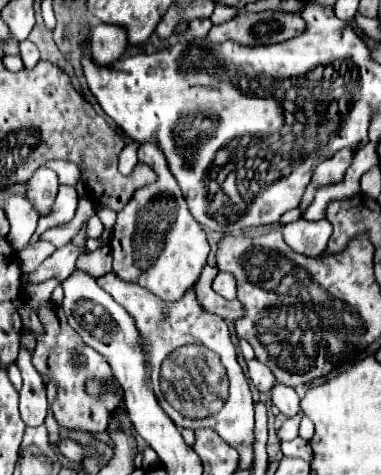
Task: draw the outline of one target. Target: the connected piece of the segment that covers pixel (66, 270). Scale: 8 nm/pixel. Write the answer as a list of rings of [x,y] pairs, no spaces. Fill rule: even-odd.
[[[67,244],[58,249],[53,256],[49,256],[35,272],[29,272],[27,284],[41,284],[45,280],[57,278],[60,285],[73,273],[79,256],[89,253],[90,251],[86,247],[79,249],[72,244]]]

